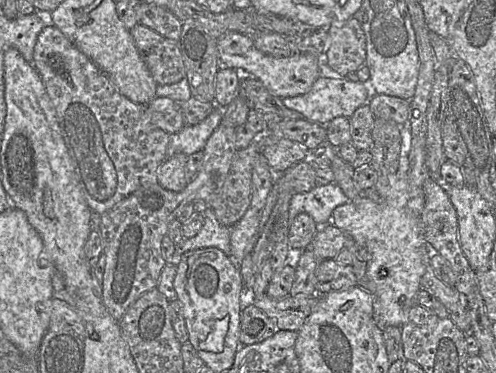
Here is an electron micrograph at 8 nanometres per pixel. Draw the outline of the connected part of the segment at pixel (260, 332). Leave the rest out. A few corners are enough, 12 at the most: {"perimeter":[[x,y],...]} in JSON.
{"perimeter":[[254,304],[241,311],[241,346],[279,330]]}

